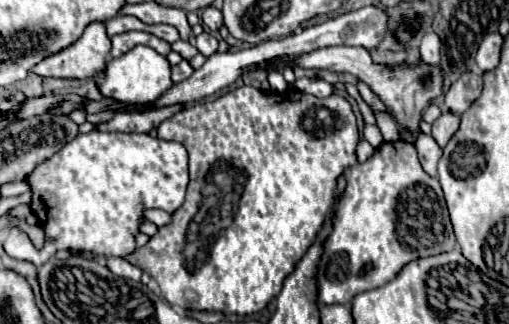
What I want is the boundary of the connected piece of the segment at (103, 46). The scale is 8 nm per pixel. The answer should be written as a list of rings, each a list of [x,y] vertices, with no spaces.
[[[97,20],[87,24],[85,32],[75,44],[47,56],[39,64],[35,64],[31,72],[53,78],[93,78],[99,70],[105,68],[109,50],[111,40],[105,32],[105,22]]]

